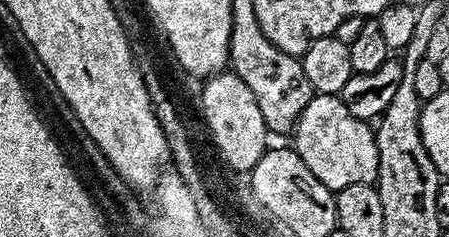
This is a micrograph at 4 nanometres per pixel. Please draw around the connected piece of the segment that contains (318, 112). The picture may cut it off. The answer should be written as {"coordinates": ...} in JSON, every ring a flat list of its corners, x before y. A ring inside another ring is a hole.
{"coordinates":[[316,94,306,104,302,116,296,121,294,149,298,156,334,192,350,188,350,184,375,183,380,177,378,144,373,127,350,116,350,108,335,94]]}

